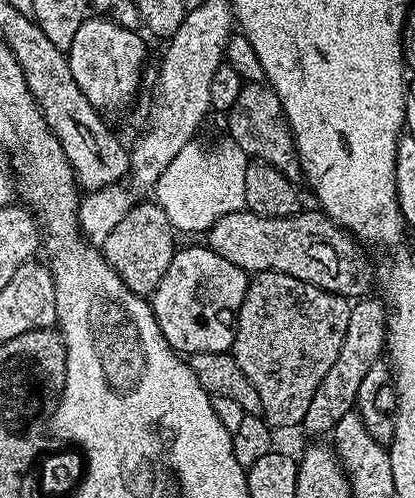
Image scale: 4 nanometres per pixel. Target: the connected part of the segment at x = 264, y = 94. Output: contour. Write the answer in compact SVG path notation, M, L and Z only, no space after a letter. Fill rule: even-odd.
M243 83L236 102L232 102L230 111L225 113L226 128L229 139L246 152L251 161L276 166L287 178L297 181L300 176L298 153L294 150L294 135L282 112L282 99L277 96L269 83Z

